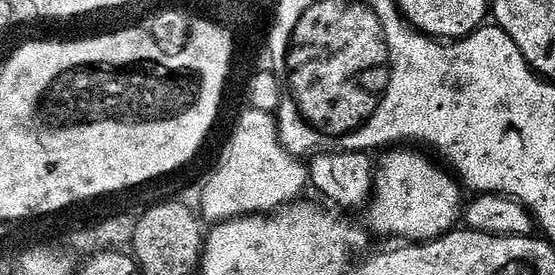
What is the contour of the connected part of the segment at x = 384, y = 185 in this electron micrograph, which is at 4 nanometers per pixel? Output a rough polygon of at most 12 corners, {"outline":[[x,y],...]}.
{"outline":[[415,148],[385,152],[367,206],[408,243],[457,228],[462,186]]}

